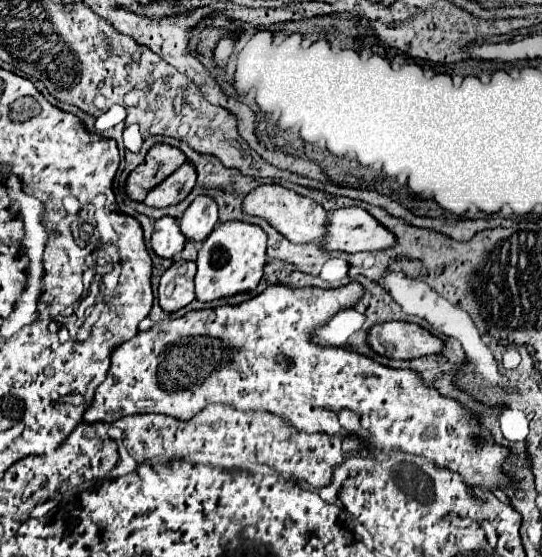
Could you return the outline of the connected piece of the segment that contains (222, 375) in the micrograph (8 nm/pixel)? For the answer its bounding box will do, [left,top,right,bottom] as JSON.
[85,281,517,491]

